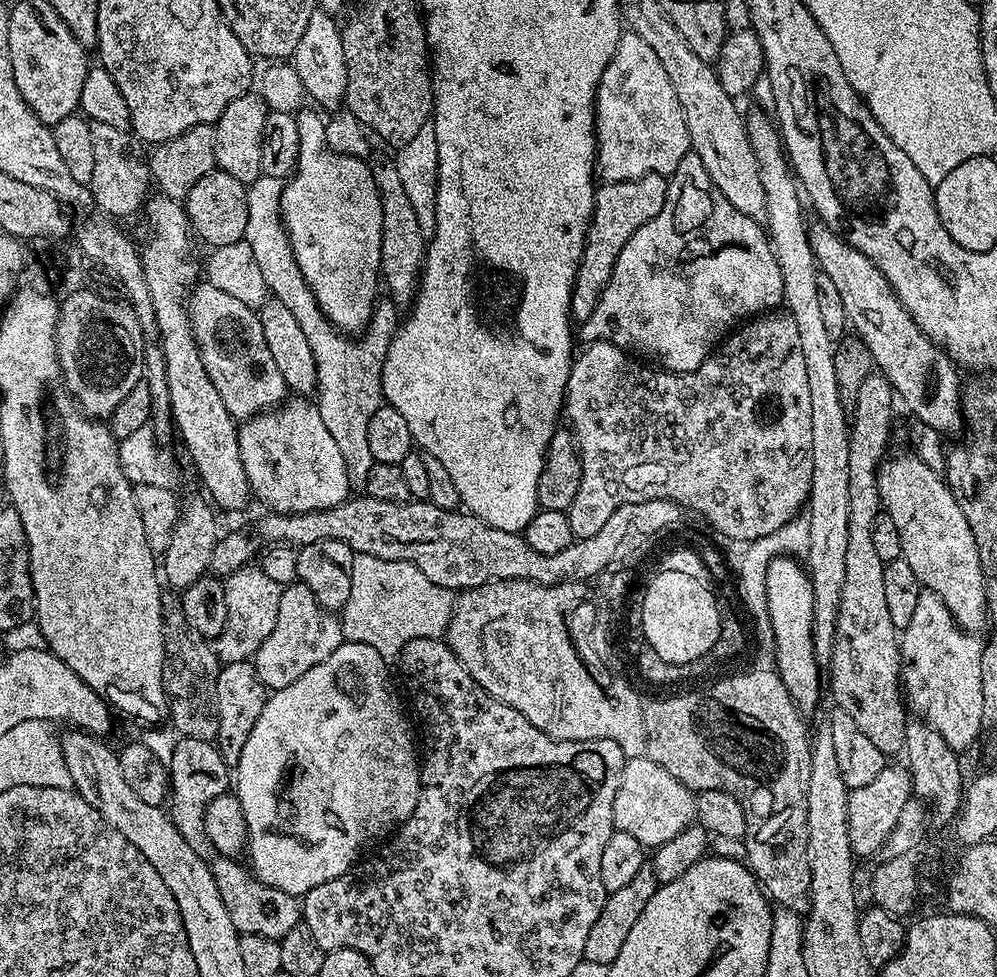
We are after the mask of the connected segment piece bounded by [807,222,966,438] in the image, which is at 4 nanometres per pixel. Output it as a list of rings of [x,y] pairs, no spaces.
[[[813,222],[807,227],[817,269],[830,278],[838,294],[842,294],[842,306],[851,327],[869,348],[879,375],[889,380],[893,393],[904,399],[905,406],[913,412],[916,420],[926,422],[926,426],[940,433],[941,437],[956,436],[959,432],[961,435],[966,425],[962,411],[961,373],[957,365],[953,364],[943,348],[922,334],[897,298],[890,282],[872,260],[850,246],[841,233],[830,230],[827,224]]]

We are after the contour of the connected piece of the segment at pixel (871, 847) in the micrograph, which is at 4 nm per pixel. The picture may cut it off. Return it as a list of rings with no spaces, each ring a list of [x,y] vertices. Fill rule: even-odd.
[[[885,766],[878,774],[878,778],[874,778],[874,782],[849,791],[846,822],[848,823],[853,857],[875,857],[879,853],[886,838],[890,838],[899,815],[902,814],[902,806],[906,806],[906,802],[913,799],[913,796],[912,777],[907,767],[904,766],[900,766],[900,768]]]

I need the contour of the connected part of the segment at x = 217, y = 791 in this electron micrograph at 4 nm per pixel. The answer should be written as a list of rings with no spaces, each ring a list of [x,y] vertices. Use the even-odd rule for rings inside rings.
[[[188,737],[177,739],[176,742],[177,744],[172,748],[172,761],[169,759],[166,764],[170,781],[170,805],[172,804],[170,815],[178,834],[182,834],[182,838],[186,838],[186,842],[190,842],[190,846],[199,856],[208,858],[213,855],[214,849],[212,843],[208,841],[208,835],[204,829],[206,806],[210,806],[210,802],[214,802],[214,798],[225,795],[229,791],[230,766],[224,761],[222,754],[216,749],[213,742],[198,741]]]

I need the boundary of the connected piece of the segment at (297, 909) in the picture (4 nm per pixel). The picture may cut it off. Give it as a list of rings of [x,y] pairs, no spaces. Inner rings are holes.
[[[219,854],[213,857],[210,867],[214,874],[214,882],[218,886],[218,894],[222,894],[222,902],[226,902],[230,922],[234,922],[237,932],[246,936],[258,934],[262,938],[280,941],[286,934],[290,934],[290,930],[300,925],[302,904],[297,897],[274,886],[266,886],[261,880],[257,880],[243,863],[240,865],[239,859]]]

